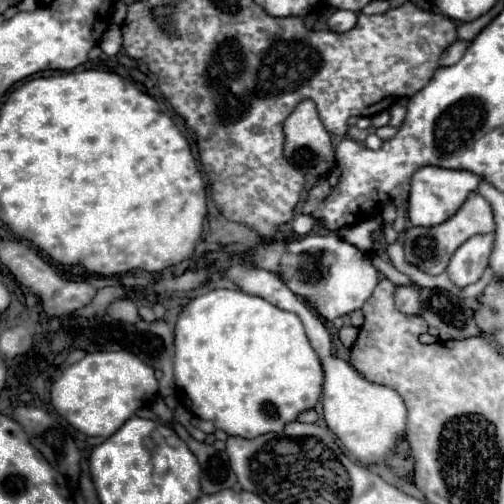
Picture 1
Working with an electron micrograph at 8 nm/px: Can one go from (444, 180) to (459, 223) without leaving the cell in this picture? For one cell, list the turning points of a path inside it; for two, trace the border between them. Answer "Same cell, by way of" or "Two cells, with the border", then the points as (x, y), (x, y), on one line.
Two cells, with the border (409, 225), (423, 227), (441, 225), (441, 223), (444, 223), (457, 213), (471, 193), (478, 192)

